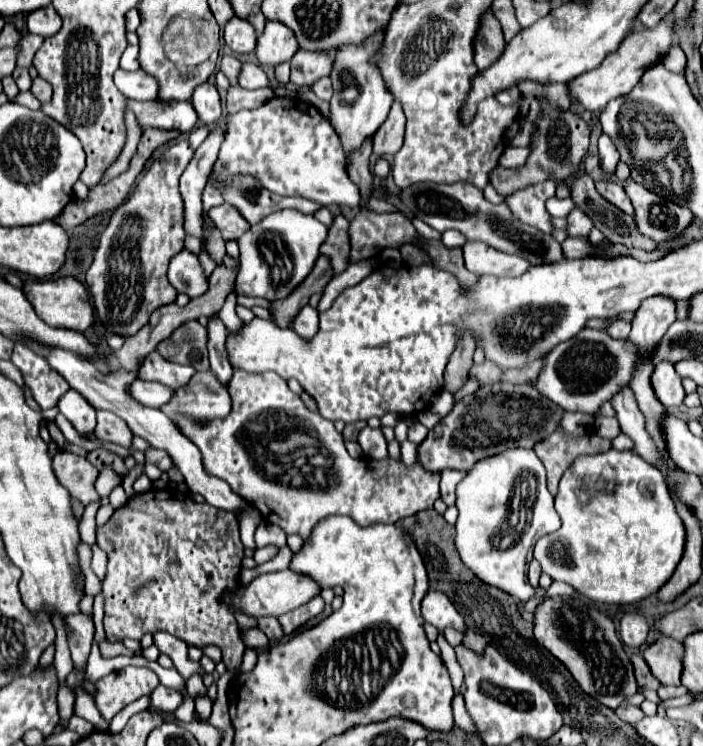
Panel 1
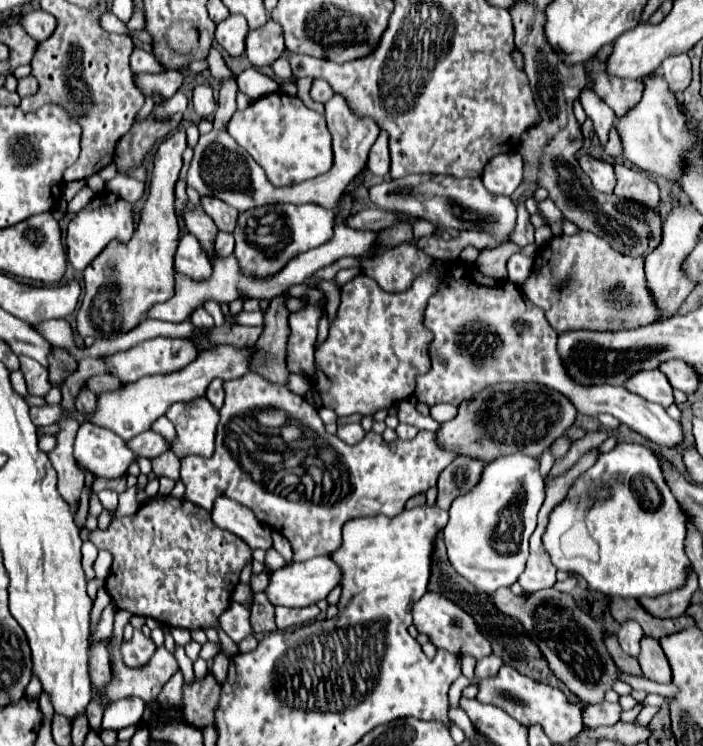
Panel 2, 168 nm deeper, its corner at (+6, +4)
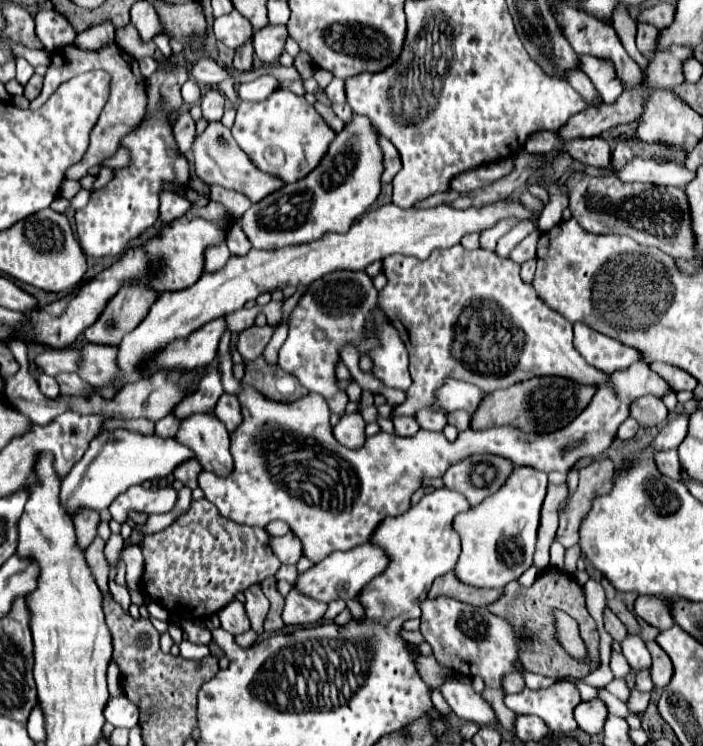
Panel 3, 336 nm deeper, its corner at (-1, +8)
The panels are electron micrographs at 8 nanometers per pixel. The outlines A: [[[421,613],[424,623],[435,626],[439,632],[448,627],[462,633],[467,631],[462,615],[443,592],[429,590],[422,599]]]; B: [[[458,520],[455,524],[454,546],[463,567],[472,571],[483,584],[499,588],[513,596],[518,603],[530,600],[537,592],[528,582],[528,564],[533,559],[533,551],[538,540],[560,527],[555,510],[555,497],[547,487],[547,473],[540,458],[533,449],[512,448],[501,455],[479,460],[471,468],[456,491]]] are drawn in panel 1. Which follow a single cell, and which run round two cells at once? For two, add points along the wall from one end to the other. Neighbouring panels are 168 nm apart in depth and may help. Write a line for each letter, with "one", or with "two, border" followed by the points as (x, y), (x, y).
A: one
B: one

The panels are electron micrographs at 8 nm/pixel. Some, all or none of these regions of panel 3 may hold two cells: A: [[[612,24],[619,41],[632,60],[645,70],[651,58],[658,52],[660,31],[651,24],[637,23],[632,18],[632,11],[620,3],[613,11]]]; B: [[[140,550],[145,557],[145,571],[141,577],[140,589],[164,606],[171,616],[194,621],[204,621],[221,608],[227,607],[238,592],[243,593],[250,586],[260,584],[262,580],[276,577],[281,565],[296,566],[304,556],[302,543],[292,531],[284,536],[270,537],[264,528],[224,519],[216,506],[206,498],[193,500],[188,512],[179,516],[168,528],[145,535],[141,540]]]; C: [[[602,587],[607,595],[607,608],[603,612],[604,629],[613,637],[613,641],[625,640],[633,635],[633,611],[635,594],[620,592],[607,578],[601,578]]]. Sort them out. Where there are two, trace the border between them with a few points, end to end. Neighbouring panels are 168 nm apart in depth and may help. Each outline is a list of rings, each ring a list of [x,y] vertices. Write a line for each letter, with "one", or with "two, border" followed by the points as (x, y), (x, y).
A: two, border (638, 23), (635, 36), (636, 47), (644, 55), (654, 54)
B: two, border (270, 537), (270, 548), (281, 564)
C: two, border (608, 606), (618, 619), (627, 632)

